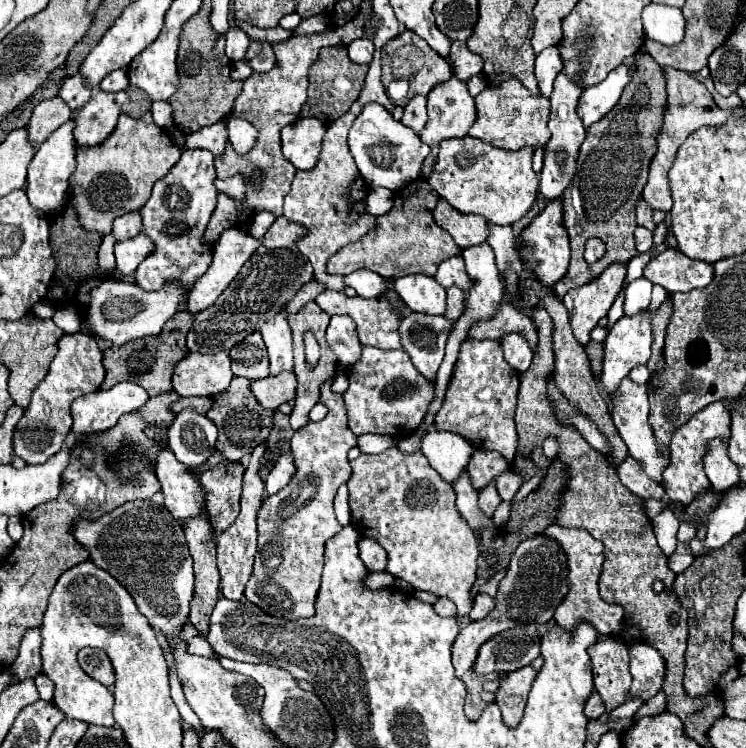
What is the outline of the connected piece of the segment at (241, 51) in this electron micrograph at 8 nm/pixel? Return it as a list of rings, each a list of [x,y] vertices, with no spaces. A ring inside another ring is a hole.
[[[230,29],[226,33],[226,55],[232,61],[242,61],[248,49],[248,35],[242,29]]]

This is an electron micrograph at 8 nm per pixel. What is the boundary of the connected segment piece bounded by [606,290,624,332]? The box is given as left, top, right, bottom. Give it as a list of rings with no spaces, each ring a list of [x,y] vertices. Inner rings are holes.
[[[624,290],[620,292],[620,295],[617,297],[614,305],[612,305],[608,313],[608,325],[606,331],[610,331],[613,325],[618,321],[623,315],[623,305],[624,305]]]

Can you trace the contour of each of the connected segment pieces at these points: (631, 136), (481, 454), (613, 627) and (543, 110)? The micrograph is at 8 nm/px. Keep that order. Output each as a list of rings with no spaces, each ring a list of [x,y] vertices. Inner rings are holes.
[[[650,55],[636,57],[636,65],[638,73],[632,77],[632,85],[628,85],[624,97],[608,115],[588,127],[586,139],[580,145],[576,177],[564,191],[564,227],[570,235],[572,259],[568,273],[554,285],[554,291],[560,297],[568,289],[580,287],[592,277],[598,277],[612,261],[630,261],[636,255],[636,203],[642,199],[648,167],[656,155],[656,137],[662,129],[668,99],[662,67]],[[618,113],[624,115],[624,121],[618,121]],[[590,237],[598,237],[606,245],[604,257],[592,265],[584,259],[584,245]]]
[[[476,449],[468,463],[468,471],[472,477],[474,489],[482,489],[492,477],[504,473],[508,467],[507,460],[500,453]]]
[[[550,525],[544,531],[544,535],[558,541],[560,547],[564,549],[564,553],[568,557],[568,593],[566,595],[576,597],[576,607],[568,607],[568,597],[564,597],[564,601],[558,605],[558,609],[554,613],[556,623],[562,625],[564,629],[570,629],[580,621],[588,621],[588,623],[596,625],[600,635],[618,635],[622,631],[622,609],[618,609],[616,604],[602,601],[599,595],[598,582],[602,571],[602,561],[604,561],[604,545],[600,541],[596,541],[584,529],[566,529],[566,527]]]
[[[510,79],[498,87],[486,87],[476,99],[476,123],[470,127],[468,135],[478,137],[484,143],[490,143],[492,147],[502,149],[522,149],[526,145],[546,145],[548,141],[548,113],[550,113],[550,101],[542,95],[534,97],[528,93],[528,89],[516,81]]]

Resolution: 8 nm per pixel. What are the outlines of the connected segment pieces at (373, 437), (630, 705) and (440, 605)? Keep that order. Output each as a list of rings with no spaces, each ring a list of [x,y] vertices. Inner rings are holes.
[[[364,434],[358,437],[357,445],[362,453],[380,453],[388,447],[396,447],[398,442],[393,435]]]
[[[626,699],[626,703],[618,705],[614,711],[610,711],[610,719],[630,719],[640,709],[640,701]]]
[[[438,599],[432,607],[434,607],[434,611],[436,611],[438,615],[446,615],[446,617],[456,615],[456,605],[454,605],[452,601],[448,601],[448,599]]]

